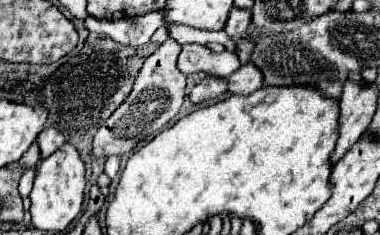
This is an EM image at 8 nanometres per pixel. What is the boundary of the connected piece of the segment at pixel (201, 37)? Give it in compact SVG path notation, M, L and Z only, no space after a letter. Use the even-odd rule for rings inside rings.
M168 24L167 28L170 37L182 46L193 43L207 45L208 43L216 42L222 44L226 50L236 53L236 42L224 31L205 31L182 24Z

